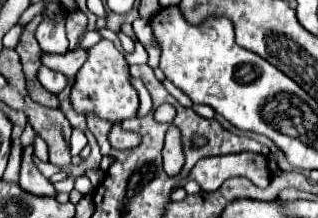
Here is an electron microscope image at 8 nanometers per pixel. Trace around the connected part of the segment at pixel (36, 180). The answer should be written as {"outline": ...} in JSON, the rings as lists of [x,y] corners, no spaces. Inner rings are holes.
{"outline":[[[25,146],[23,154],[21,154],[21,176],[19,176],[19,184],[23,190],[37,194],[37,196],[55,196],[55,188],[53,184],[39,172],[39,168],[33,162],[33,146]]]}

